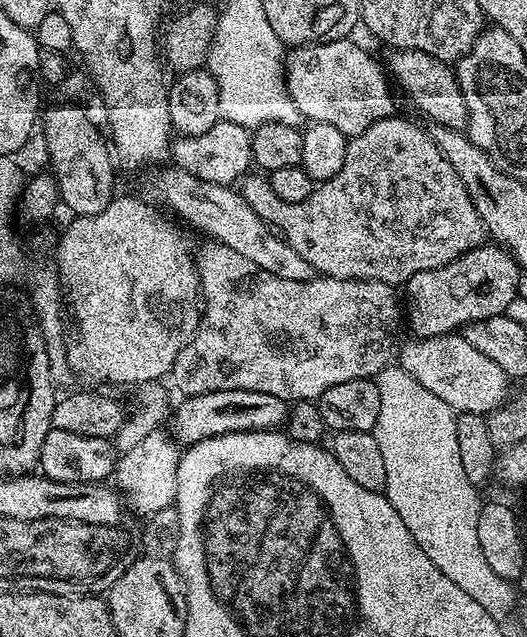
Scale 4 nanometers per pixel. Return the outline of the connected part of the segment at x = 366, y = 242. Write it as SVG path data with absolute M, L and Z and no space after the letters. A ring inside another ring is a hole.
M394 115L392 117L384 117L379 119L379 123L371 123L371 127L367 127L365 133L360 133L357 137L350 137L349 146L347 147L347 159L343 163L339 175L335 175L329 181L320 182L314 188L313 193L307 195L307 199L303 199L303 203L283 203L283 199L279 199L279 195L275 195L275 191L271 191L271 183L268 176L262 175L257 171L250 172L240 182L239 192L243 199L247 199L247 204L251 207L251 211L255 211L255 215L259 215L259 219L263 219L266 225L279 231L285 242L291 247L295 247L295 251L299 251L299 255L303 255L303 259L307 259L307 263L311 263L311 267L318 274L327 277L338 277L344 281L378 281L394 287L404 286L405 282L410 281L419 271L441 268L447 263L453 262L455 258L459 258L463 254L477 248L485 239L484 225L478 217L478 212L475 211L471 201L463 201L463 188L449 189L447 187L447 173L431 171L431 157L415 155L415 143L411 143L411 127L415 123L408 116L400 117L400 115ZM372 137L374 143L377 144L377 165L369 165L369 139Z

